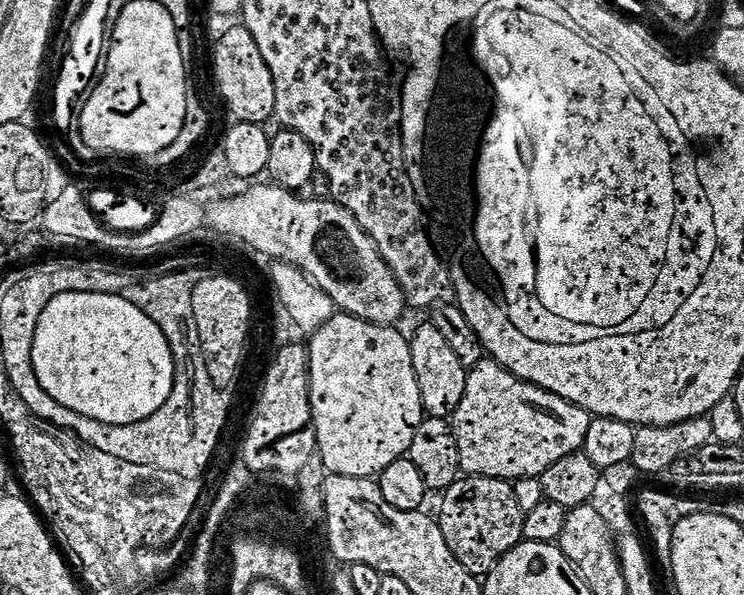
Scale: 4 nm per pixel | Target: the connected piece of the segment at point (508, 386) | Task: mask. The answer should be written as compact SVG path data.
M484 358L471 369L464 401L454 417L454 431L460 441L460 458L465 473L517 482L543 477L544 472L562 462L562 458L577 455L585 447L593 421L589 412L566 402L566 398L558 398L558 394L550 394L530 382L519 380L495 360Z

